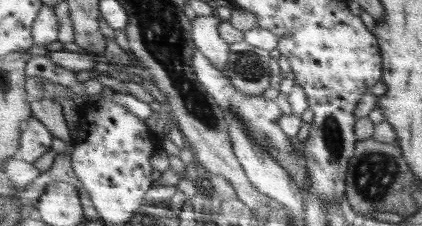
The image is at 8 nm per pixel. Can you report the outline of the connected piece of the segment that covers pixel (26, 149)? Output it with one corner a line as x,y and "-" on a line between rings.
35,117
26,121
22,126
22,145
18,151
18,157
28,163
33,163
50,149
52,135

